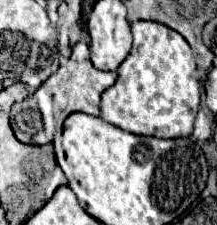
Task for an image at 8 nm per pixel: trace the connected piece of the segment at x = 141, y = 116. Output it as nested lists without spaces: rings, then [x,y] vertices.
[[[155,21],[131,23],[133,49],[117,69],[117,81],[101,95],[101,119],[135,135],[151,135],[161,139],[189,137],[199,111],[199,81],[195,79],[195,55],[189,43],[173,29]]]

